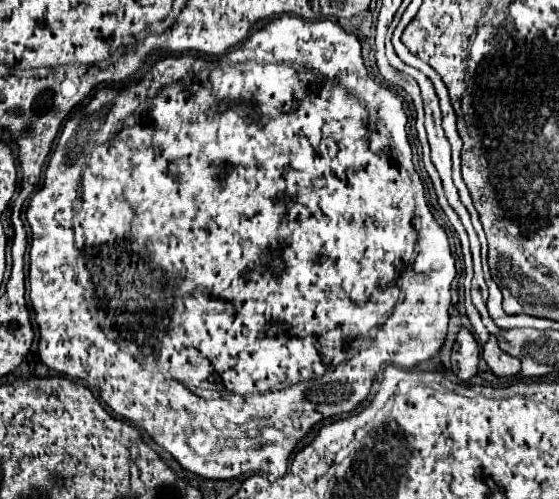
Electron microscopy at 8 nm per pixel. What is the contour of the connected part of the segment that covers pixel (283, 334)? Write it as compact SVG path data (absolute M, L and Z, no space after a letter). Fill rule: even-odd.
M281 16L267 22L239 48L223 54L221 58L205 60L191 54L167 56L167 60L159 60L153 70L149 70L135 86L125 90L97 90L95 98L65 122L57 148L49 158L43 188L33 195L27 208L27 220L33 230L29 286L35 322L41 332L41 362L59 374L85 380L85 384L91 386L91 390L95 390L115 414L143 428L161 448L171 452L185 470L213 480L237 478L241 474L257 472L275 482L285 474L285 464L291 450L311 430L311 426L323 418L355 410L367 398L377 372L385 364L411 368L431 358L445 340L449 322L447 310L451 304L449 288L455 278L455 260L449 250L447 232L435 222L425 202L423 183L411 162L406 126L407 114L403 110L403 100L387 86L371 78L361 56L358 37L345 32L339 24L333 24L328 19L307 22L299 16ZM75 242L79 246L81 278L75 276ZM85 268L101 268L101 276L93 280L95 276L89 274L87 278ZM75 284L77 288L83 288L81 296L73 296L73 290L67 290ZM209 376L235 376L235 393L203 390L203 395L198 395L197 389L209 388Z

